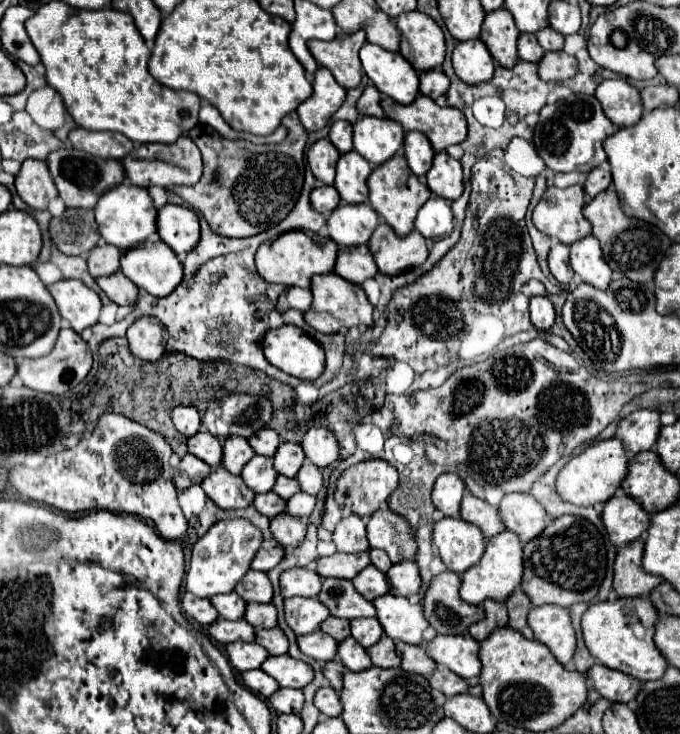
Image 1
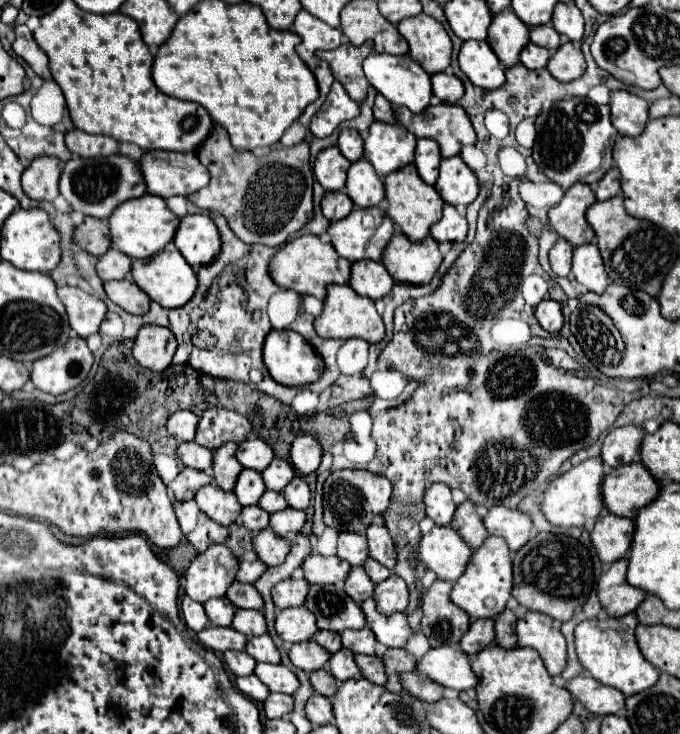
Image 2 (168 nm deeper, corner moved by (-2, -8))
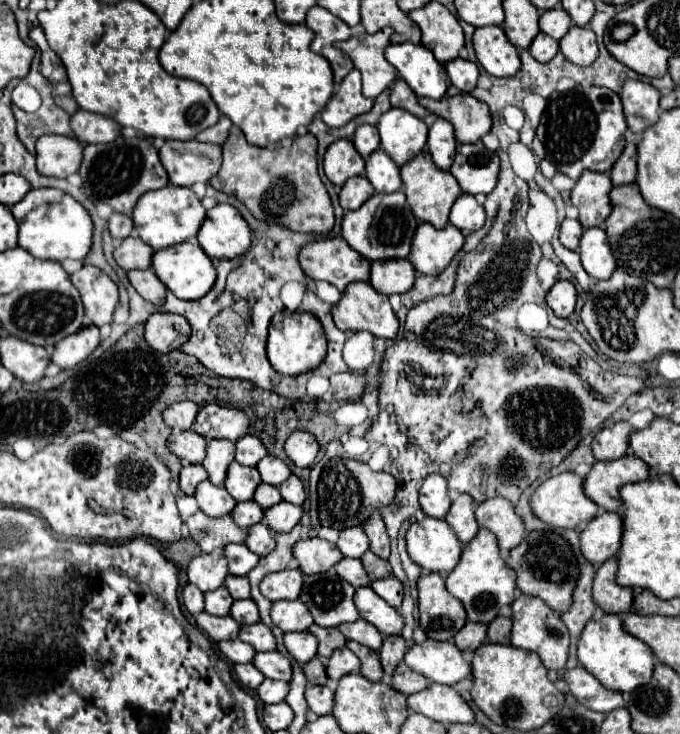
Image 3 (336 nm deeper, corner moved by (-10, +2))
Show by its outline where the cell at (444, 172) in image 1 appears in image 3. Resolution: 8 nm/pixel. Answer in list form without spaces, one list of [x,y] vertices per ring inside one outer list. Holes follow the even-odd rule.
[[[482,142],[460,144],[450,172],[458,180],[462,192],[472,196],[490,194],[498,184],[500,158]]]

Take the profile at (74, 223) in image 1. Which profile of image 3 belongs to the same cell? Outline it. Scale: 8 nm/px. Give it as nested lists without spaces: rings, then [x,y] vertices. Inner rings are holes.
[[[114,212],[114,214],[110,216],[108,230],[110,230],[112,238],[114,238],[116,242],[120,242],[120,240],[124,240],[124,238],[128,238],[128,236],[132,234],[132,230],[134,230],[134,228],[132,228],[132,218],[126,216],[126,214]]]

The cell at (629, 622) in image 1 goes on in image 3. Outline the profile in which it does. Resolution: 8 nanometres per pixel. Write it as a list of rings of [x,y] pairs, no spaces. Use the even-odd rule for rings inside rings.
[[[604,614],[600,622],[590,620],[578,642],[578,660],[604,688],[626,694],[634,688],[646,684],[652,678],[654,654],[648,652],[648,646],[642,640],[626,634],[622,620],[616,614]]]

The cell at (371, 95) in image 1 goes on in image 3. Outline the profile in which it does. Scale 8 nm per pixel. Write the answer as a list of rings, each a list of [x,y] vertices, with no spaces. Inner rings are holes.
[[[396,80],[396,82],[394,82],[392,94],[390,94],[390,102],[392,102],[392,106],[404,108],[404,110],[412,112],[412,114],[418,116],[418,118],[430,116],[430,112],[418,104],[418,98],[416,98],[414,92],[408,88],[408,84],[404,84],[404,80]]]

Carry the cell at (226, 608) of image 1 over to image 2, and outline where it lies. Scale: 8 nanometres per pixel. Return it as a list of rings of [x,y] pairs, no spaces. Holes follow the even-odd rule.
[[[226,598],[208,600],[204,604],[204,608],[206,608],[206,614],[208,614],[212,626],[230,626],[232,624],[232,618],[236,614],[236,608]]]

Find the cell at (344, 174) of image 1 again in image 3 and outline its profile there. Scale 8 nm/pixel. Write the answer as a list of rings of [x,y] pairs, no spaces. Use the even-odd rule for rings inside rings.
[[[378,150],[368,158],[366,176],[368,176],[368,180],[372,182],[372,186],[378,194],[396,192],[396,190],[402,188],[400,168],[384,150]]]

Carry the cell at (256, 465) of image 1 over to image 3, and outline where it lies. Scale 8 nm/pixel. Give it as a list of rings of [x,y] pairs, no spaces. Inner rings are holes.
[[[232,462],[228,466],[226,472],[226,480],[224,480],[224,488],[228,490],[228,494],[236,500],[236,502],[246,502],[252,500],[256,486],[260,484],[260,476],[256,472],[256,468],[248,468],[248,466],[240,466],[236,462]]]

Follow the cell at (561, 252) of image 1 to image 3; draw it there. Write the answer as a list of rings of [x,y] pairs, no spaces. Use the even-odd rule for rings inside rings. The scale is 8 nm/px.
[[[564,218],[564,220],[562,220],[562,226],[560,226],[560,242],[562,242],[568,250],[576,250],[582,232],[584,232],[584,228],[582,228],[582,224],[580,224],[578,220]]]

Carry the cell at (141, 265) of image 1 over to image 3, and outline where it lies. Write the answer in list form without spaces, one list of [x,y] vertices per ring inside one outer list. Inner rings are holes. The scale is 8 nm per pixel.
[[[186,240],[184,244],[176,244],[172,248],[154,252],[152,268],[154,268],[156,276],[166,284],[166,288],[172,290],[182,300],[198,300],[198,298],[206,296],[216,282],[216,268],[212,266],[212,260],[200,248],[200,244],[194,240]]]

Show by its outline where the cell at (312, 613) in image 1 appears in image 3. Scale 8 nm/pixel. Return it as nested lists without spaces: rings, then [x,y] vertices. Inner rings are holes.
[[[278,600],[272,604],[270,610],[272,622],[282,632],[304,632],[308,626],[312,626],[312,614],[300,600]]]

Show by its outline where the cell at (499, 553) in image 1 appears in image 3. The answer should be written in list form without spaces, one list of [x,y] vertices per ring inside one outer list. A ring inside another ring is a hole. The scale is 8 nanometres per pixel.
[[[484,528],[478,530],[474,540],[462,546],[460,562],[446,576],[446,590],[462,602],[466,616],[472,622],[492,622],[498,616],[498,610],[502,606],[512,604],[514,588],[516,588],[516,574],[502,560],[498,544],[496,544],[496,536],[492,536],[492,532]]]

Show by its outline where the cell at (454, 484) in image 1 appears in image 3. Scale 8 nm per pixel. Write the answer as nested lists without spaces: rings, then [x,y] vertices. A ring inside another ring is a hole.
[[[430,474],[420,490],[420,508],[426,516],[432,518],[444,518],[450,508],[450,498],[446,494],[448,482],[440,474]]]

